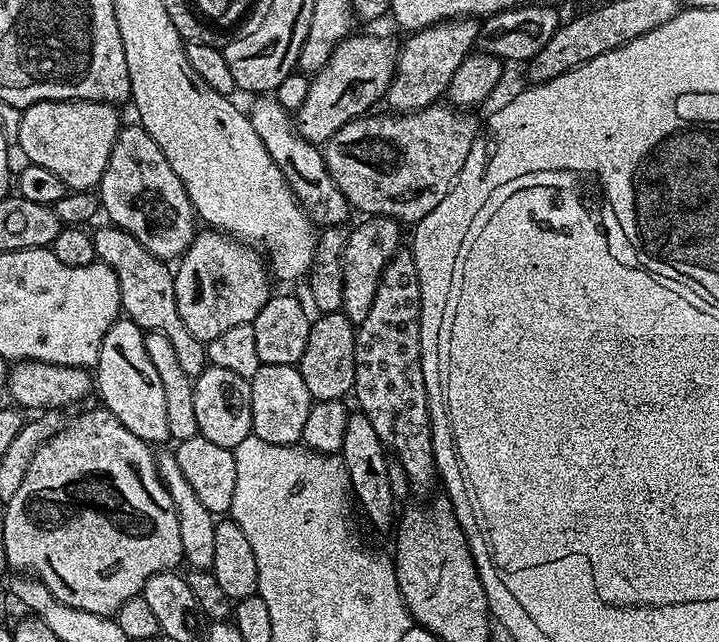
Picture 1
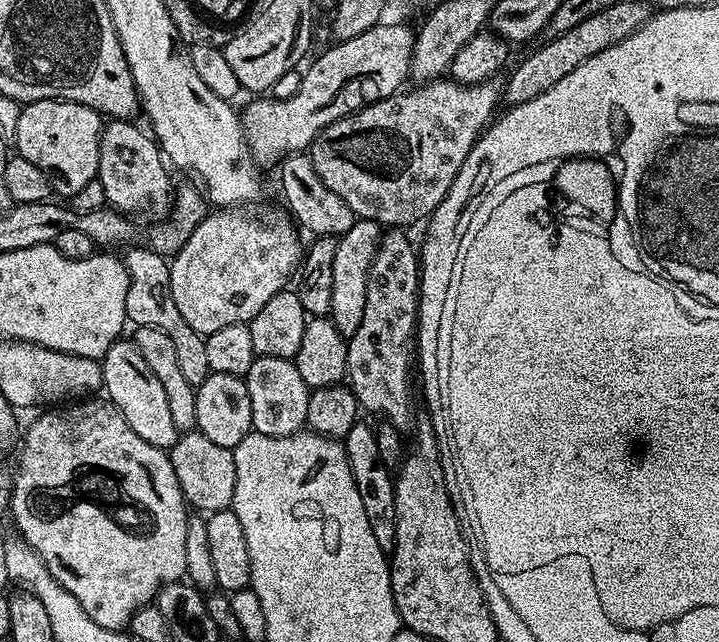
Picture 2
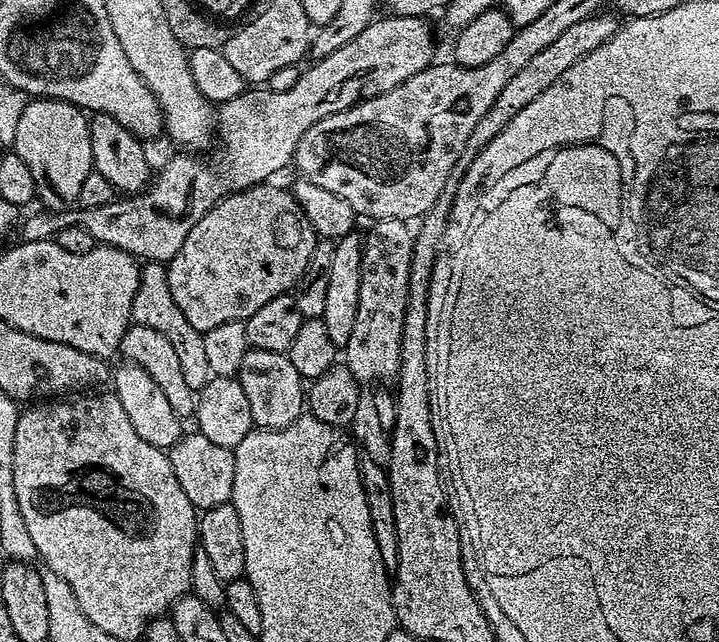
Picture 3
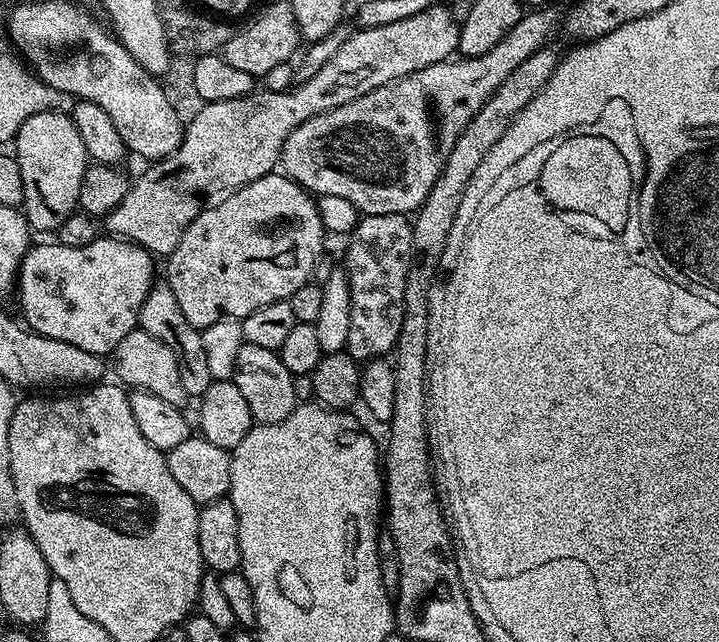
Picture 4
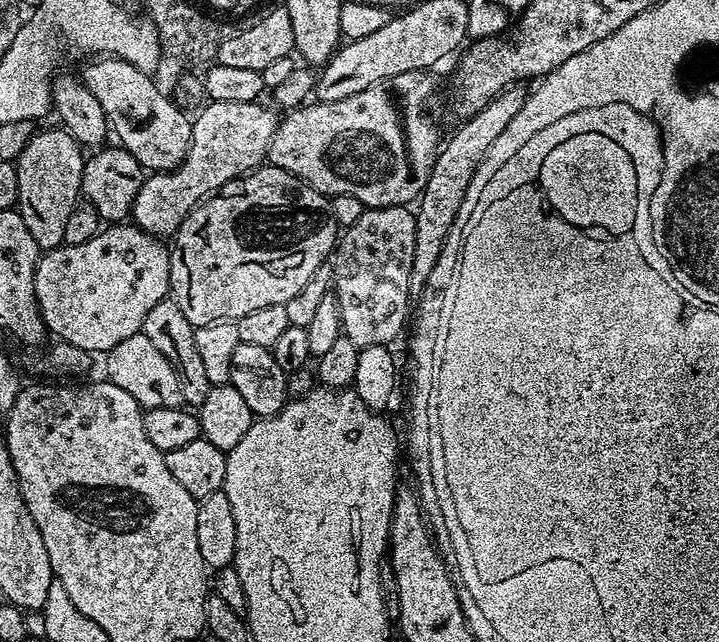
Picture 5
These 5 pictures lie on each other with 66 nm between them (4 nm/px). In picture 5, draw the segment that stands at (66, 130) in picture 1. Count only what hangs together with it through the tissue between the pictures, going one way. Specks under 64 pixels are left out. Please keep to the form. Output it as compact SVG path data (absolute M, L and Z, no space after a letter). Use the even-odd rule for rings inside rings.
M55 127L33 131L28 145L14 161L18 174L18 211L22 222L26 222L26 230L30 230L34 242L42 250L64 244L70 210L74 210L82 196L80 183L86 159L76 139L63 127Z

